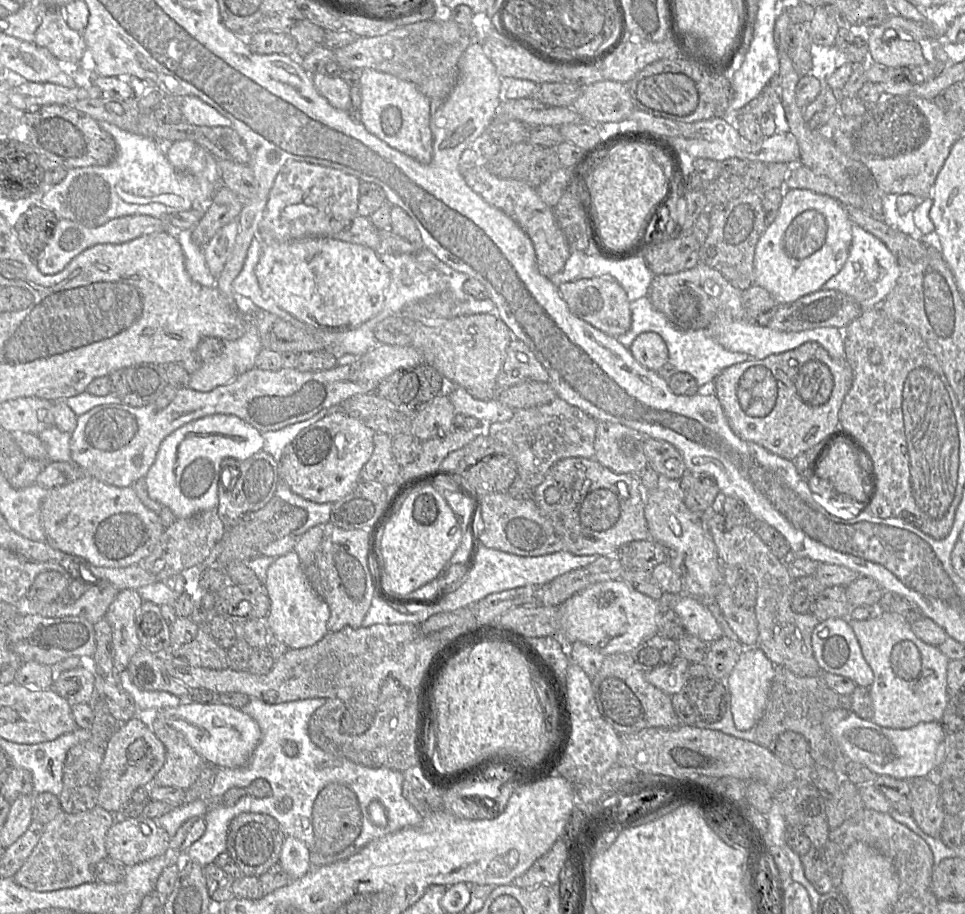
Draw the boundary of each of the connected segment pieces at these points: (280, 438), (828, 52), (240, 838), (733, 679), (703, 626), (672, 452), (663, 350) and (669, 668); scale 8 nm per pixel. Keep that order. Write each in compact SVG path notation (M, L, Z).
M329 407L319 411L313 417L292 425L288 425L282 429L263 432L262 437L264 439L264 444L262 450L270 454L278 463L282 456L285 447L292 442L292 440L306 427L312 425L313 423L319 421L325 416L335 413L337 411L342 411L336 409L336 407Z
M813 42L811 55L812 69L809 75L816 77L822 84L822 88L824 85L827 85L826 81L830 75L850 62L847 54L835 45L824 47Z
M242 813L230 823L227 835L227 851L243 876L260 877L279 863L285 834L279 822L267 814Z
M759 647L744 648L735 667L725 680L728 686L734 725L738 730L751 730L762 718L774 675L775 665Z
M680 595L673 610L680 618L686 634L706 643L712 643L723 637L722 628L702 601L689 595Z
M647 437L644 442L644 454L648 466L661 477L679 481L686 472L681 453L667 441Z
M655 332L639 334L631 344L629 351L638 363L655 372L668 362L666 343Z
M677 655L674 660L646 673L649 683L672 696L683 691L688 681L688 667L690 662L684 657Z

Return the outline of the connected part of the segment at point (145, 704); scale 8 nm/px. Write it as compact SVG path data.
M126 669L119 674L119 686L134 701L138 712L158 712L163 708L173 708L183 701L169 692L148 691L137 687Z

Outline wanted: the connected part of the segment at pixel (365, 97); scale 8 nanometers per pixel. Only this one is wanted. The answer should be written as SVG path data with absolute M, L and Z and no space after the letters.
M371 68L361 70L359 87L359 120L366 130L420 163L430 163L433 154L430 130L431 99L422 94L415 84Z

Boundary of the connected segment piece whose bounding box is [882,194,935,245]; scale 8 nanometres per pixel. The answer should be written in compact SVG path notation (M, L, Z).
M883 194L883 221L891 228L908 234L909 236L927 244L935 242L935 230L933 237L925 236L915 225L913 216L914 210L910 209L904 215L897 211L897 194Z

